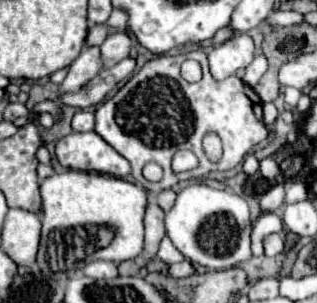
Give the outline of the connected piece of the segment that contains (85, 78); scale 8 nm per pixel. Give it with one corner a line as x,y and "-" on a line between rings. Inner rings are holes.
83,48
79,58
69,66
67,78
59,86
59,94
75,94
101,70
99,48

